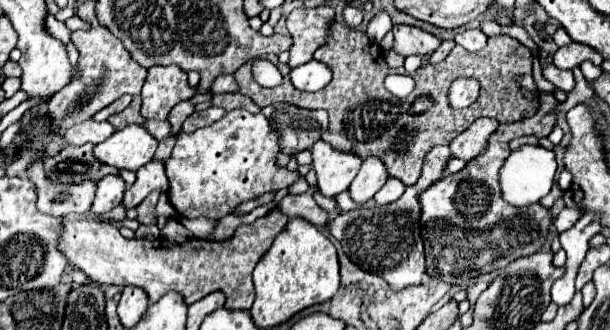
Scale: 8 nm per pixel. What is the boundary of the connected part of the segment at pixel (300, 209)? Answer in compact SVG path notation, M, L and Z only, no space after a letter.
M310 167L305 178L308 184L312 185L308 193L302 193L302 195L286 195L278 203L278 207L288 217L302 217L302 219L310 221L312 225L316 225L318 229L326 229L326 223L330 223L330 215L328 215L328 211L324 211L322 207L318 207L316 201L314 201L313 194L316 190L317 179L312 167Z

